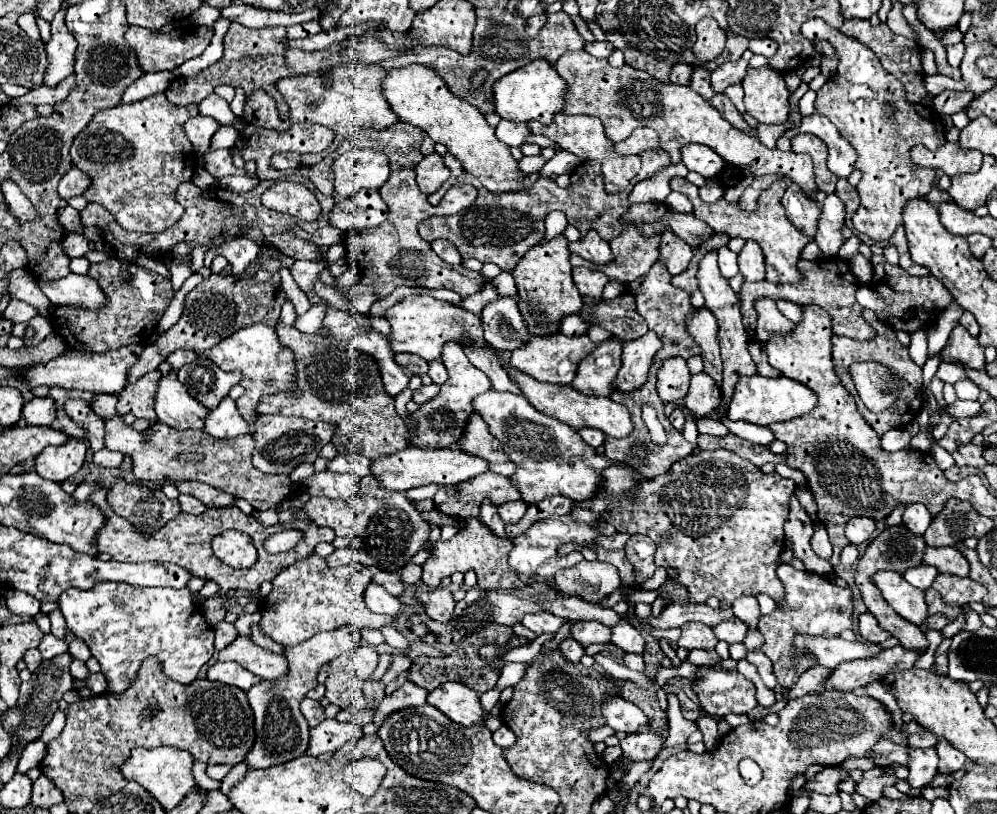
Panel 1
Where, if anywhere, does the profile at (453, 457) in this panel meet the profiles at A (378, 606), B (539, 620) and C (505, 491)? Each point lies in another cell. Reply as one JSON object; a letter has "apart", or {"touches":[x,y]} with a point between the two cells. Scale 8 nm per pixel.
{"A":"apart","B":"apart","C":{"touches":[472,478]}}

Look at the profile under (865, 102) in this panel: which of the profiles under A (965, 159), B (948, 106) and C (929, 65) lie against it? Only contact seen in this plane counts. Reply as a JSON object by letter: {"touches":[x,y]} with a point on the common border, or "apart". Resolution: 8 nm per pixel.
{"A":{"touches":[924,146]},"B":{"touches":[936,112]},"C":"apart"}

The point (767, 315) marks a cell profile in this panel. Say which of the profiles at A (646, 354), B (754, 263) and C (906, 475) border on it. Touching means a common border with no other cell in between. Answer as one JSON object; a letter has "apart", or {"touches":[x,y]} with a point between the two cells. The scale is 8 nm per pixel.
{"A":"apart","B":"apart","C":{"touches":[781,333]}}

